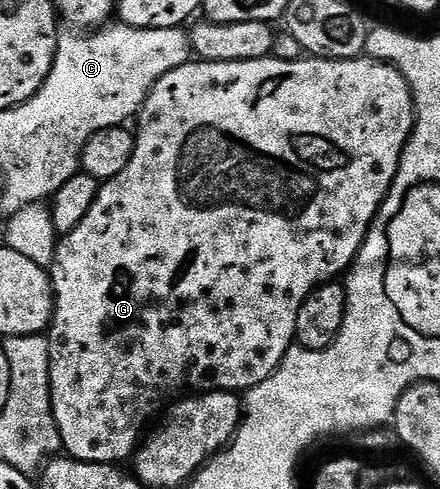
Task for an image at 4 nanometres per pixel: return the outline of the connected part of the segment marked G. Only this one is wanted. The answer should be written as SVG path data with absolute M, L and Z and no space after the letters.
M273 55L264 59L233 61L232 63L216 63L215 61L191 59L186 64L176 67L176 71L168 71L168 75L160 78L152 87L152 91L142 105L141 112L136 117L138 129L136 128L136 136L134 138L132 161L124 167L124 171L120 171L116 175L116 179L105 182L99 188L96 195L96 203L92 203L92 211L88 211L88 215L84 215L84 219L80 219L80 227L76 227L71 233L65 234L59 240L54 263L48 269L54 287L54 319L48 330L51 351L51 405L54 408L54 417L58 424L61 448L69 456L73 457L75 461L87 461L97 465L112 466L122 463L118 461L129 462L140 448L138 440L141 439L142 432L146 429L146 424L162 408L165 410L175 399L181 398L183 395L193 394L195 391L199 394L216 392L241 394L247 389L264 383L264 379L271 377L280 368L286 353L295 344L296 319L298 318L300 307L308 299L308 295L313 293L319 285L341 278L353 265L355 257L358 256L359 251L362 249L366 233L373 225L374 218L378 216L378 209L385 203L392 183L396 179L398 164L402 162L402 152L406 144L410 142L410 134L414 132L415 120L414 96L404 79L404 75L400 75L400 71L396 66L387 65L384 61L375 61L365 55L353 57L347 61L331 61L329 59L282 61Z

